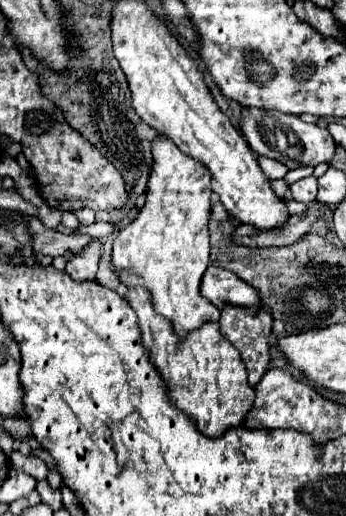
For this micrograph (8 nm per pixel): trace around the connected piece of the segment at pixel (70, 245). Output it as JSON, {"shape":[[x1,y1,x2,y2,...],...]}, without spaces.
{"shape":[[28,217,26,221,32,233,34,251,42,255,56,257,56,255,64,255,66,251,80,253,92,241,90,235,64,235,54,229,48,229,38,217]]}

